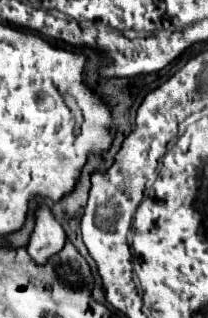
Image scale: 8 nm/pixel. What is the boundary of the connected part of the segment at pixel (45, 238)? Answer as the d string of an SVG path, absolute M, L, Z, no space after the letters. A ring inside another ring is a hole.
M39 206L35 210L35 228L27 244L27 252L31 254L31 258L37 264L41 264L51 254L59 252L63 248L63 242L65 242L65 232L61 224L55 220L53 212L47 206Z

